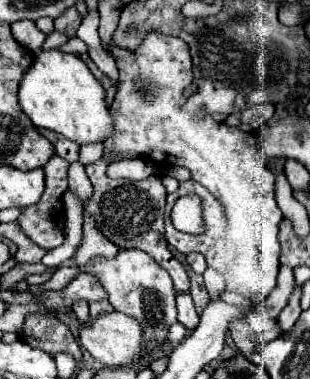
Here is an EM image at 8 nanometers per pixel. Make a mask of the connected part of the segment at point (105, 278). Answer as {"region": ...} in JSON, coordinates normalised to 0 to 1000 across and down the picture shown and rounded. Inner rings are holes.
{"region":[[[387,657],[381,673],[368,673],[361,683],[303,683],[297,694],[252,704],[252,699],[200,699],[187,704],[187,715],[168,726],[161,741],[135,752],[100,752],[97,770],[123,776],[139,768],[187,768],[206,763],[252,720],[297,720],[316,731],[316,741],[329,747],[329,757],[348,773],[355,805],[368,810],[368,821],[394,821],[419,836],[432,836],[471,873],[471,905],[516,905],[523,894],[535,894],[535,873],[555,852],[568,852],[568,778],[561,778],[561,757],[555,757],[555,736],[548,726],[510,704],[510,694],[497,694],[497,683],[484,683],[484,673],[471,673],[452,657]]]}

